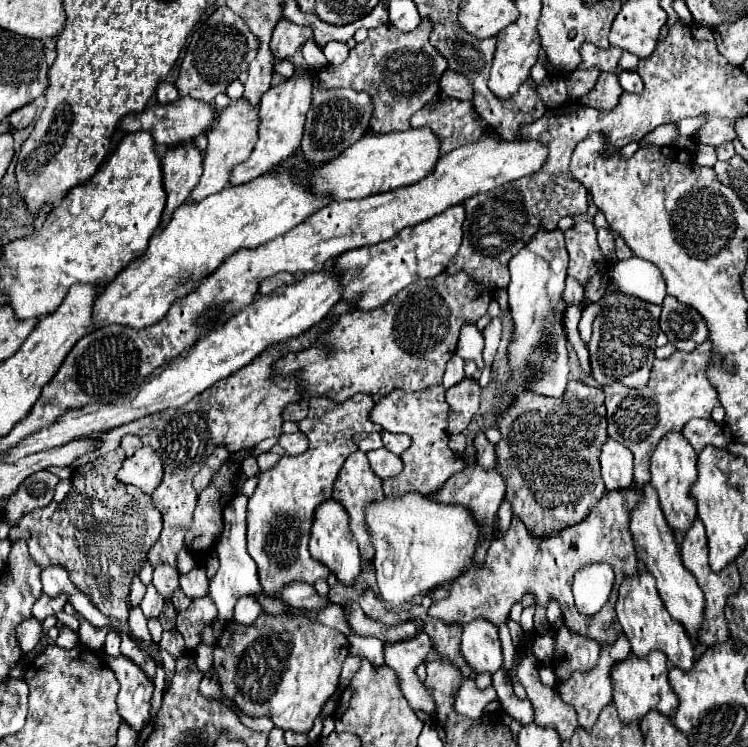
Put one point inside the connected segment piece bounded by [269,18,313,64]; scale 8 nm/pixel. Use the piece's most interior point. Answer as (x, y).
(287, 38)

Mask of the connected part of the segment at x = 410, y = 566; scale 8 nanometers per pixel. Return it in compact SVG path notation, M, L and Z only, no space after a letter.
M407 492L403 496L385 496L383 500L365 504L365 526L375 548L373 568L377 572L377 584L381 600L393 608L401 608L413 596L439 588L445 582L453 582L465 574L475 558L475 548L483 540L483 532L471 512L461 504L441 504L429 500L419 492Z

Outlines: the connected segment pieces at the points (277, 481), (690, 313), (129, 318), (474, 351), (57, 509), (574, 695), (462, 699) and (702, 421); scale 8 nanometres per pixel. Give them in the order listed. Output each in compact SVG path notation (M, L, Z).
M355 394L345 402L331 402L325 396L311 396L309 398L309 414L299 422L299 430L307 434L309 448L307 452L299 456L281 456L281 460L265 472L257 474L257 488L247 504L247 550L249 556L255 560L259 568L259 582L265 592L273 594L275 590L283 590L289 582L305 582L315 584L319 578L327 578L329 570L325 566L319 566L315 558L309 554L309 536L311 536L311 524L313 516L319 504L331 498L333 482L337 480L337 474L345 462L345 458L357 450L353 442L353 434L361 432L383 432L379 426L375 426L369 420L369 410L373 406L373 398L369 394Z
M665 296L661 308L661 330L677 350L691 352L709 338L707 322L695 308L681 304L673 296Z
M267 172L239 186L229 184L199 204L185 202L173 212L167 228L151 236L145 254L131 262L95 298L91 328L119 324L141 330L157 324L167 316L173 302L193 294L201 280L213 274L233 252L255 248L281 236L329 202L331 198L303 188L303 182L293 172Z
M463 326L461 330L461 338L459 338L459 346L457 346L457 356L463 360L473 360L477 364L479 370L485 368L483 362L483 336L475 326Z
M115 448L93 462L87 462L73 470L71 490L63 502L51 502L45 508L33 510L23 516L13 528L9 538L27 538L31 558L41 566L63 566L67 568L71 581L93 600L93 604L117 620L127 620L129 614L129 588L131 580L139 574L143 562L147 562L149 548L157 542L161 534L161 514L153 504L151 494L135 486L125 486L117 480L117 470L125 460L123 448Z
M621 634L613 644L609 644L609 648L601 648L601 654L599 654L599 660L597 664L589 670L589 672L575 672L571 674L571 678L559 686L559 696L563 702L571 704L575 710L577 710L577 716L579 716L579 728L585 728L589 730L597 718L599 718L599 712L611 702L611 680L609 680L609 674L611 674L611 666L615 662L619 662L619 658L627 658L631 654L629 650L629 642L627 638Z
M463 678L459 690L453 694L455 698L455 710L459 714L465 714L469 718L481 718L483 708L497 698L495 688L489 686L485 690L479 690L473 678Z
M699 418L687 422L687 426L683 428L683 436L697 454L709 444L725 448L731 442L731 434L727 432L725 422L715 422L713 418Z

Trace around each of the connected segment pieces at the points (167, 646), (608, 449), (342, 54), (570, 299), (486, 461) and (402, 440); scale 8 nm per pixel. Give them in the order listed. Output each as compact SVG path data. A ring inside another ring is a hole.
M177 630L175 632L163 632L159 648L169 652L173 658L181 658L183 656L183 636Z
M613 438L601 446L601 478L607 490L625 490L633 484L631 450Z
M329 42L325 48L323 48L323 54L327 58L329 64L343 64L343 60L347 58L349 54L349 48L347 44L343 42Z
M568 276L565 282L565 290L563 294L563 300L565 300L566 304L572 304L575 302L576 297L576 305L581 303L584 296L583 286L574 278Z
M483 430L477 432L477 436L473 440L473 446L475 446L475 460L477 460L477 464L483 466L485 470L495 468L495 444L491 444L485 438Z
M383 432L383 446L391 450L393 454L401 454L409 448L411 438L407 434L393 434L393 432Z

